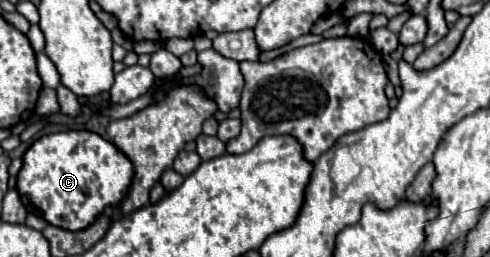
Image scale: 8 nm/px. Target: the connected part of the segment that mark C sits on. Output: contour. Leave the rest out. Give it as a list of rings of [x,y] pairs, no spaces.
[[[69,130],[69,132],[57,132],[47,134],[39,140],[35,140],[27,152],[23,154],[23,166],[17,174],[17,190],[25,204],[25,208],[31,214],[37,214],[45,218],[49,224],[67,228],[67,230],[83,230],[95,221],[95,216],[105,210],[105,206],[115,206],[125,196],[125,190],[129,188],[129,182],[133,178],[133,164],[117,146],[103,140],[99,134],[89,130]]]

